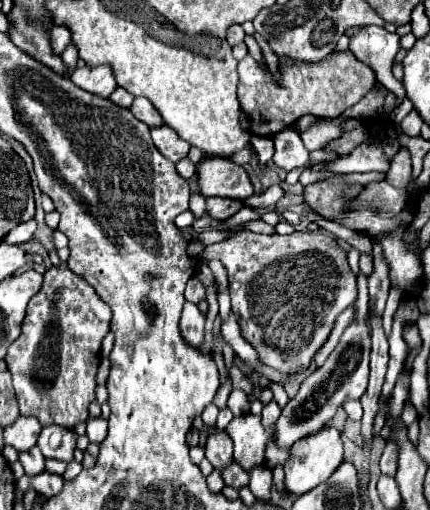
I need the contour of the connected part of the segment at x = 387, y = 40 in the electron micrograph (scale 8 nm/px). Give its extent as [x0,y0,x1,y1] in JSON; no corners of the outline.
[349,26,405,106]

